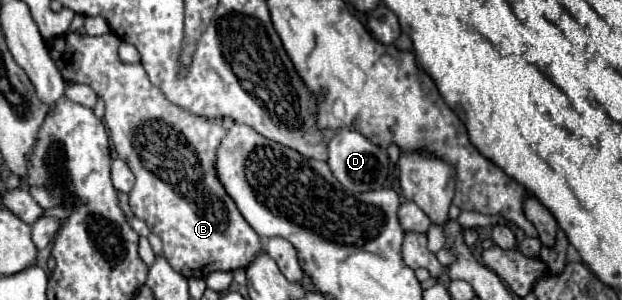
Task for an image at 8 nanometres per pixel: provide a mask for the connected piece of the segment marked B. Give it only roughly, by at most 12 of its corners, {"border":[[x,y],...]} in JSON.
{"border":[[115,33],[47,41],[105,103],[133,215],[183,277],[263,253],[213,175],[221,119],[169,103]]}

